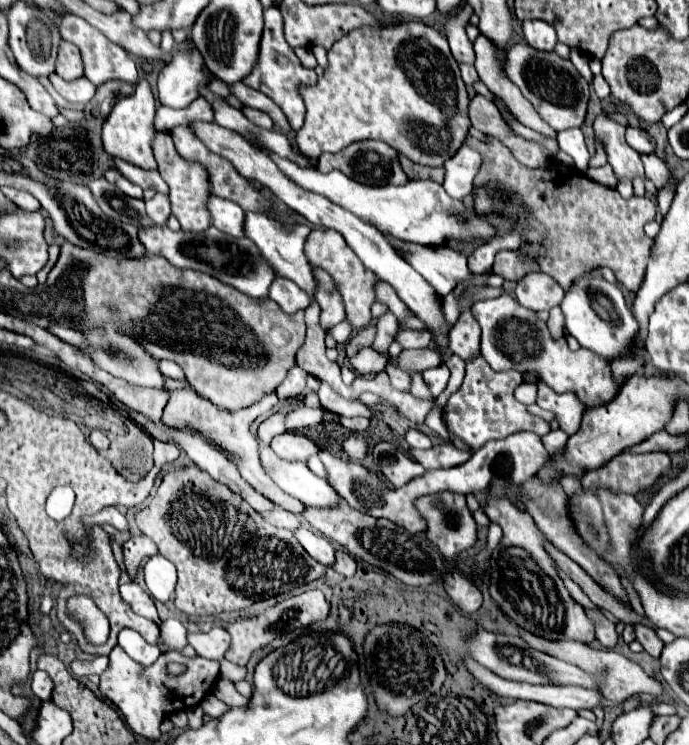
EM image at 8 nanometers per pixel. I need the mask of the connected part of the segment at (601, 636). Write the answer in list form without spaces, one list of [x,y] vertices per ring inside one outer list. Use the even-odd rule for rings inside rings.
[[[585,608],[585,614],[593,620],[593,626],[595,626],[595,636],[597,640],[605,646],[605,648],[613,648],[619,640],[617,632],[615,632],[615,626],[603,616],[603,612],[599,608]]]

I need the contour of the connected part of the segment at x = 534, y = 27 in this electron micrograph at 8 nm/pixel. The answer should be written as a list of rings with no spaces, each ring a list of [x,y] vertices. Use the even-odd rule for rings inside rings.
[[[525,20],[523,22],[523,34],[529,46],[537,50],[553,50],[557,44],[555,28],[545,20]]]

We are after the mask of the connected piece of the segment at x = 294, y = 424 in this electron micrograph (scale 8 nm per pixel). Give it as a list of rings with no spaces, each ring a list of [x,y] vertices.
[[[301,406],[301,408],[297,408],[297,410],[293,410],[293,412],[287,414],[287,430],[299,430],[299,428],[315,426],[315,424],[321,422],[323,412],[325,412],[325,410],[317,410],[317,412],[313,412],[311,408]]]

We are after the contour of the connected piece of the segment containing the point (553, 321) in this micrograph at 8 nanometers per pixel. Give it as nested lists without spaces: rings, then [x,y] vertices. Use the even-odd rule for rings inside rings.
[[[551,310],[551,316],[547,320],[549,330],[553,332],[553,336],[563,336],[563,326],[565,326],[565,318],[561,310]]]

